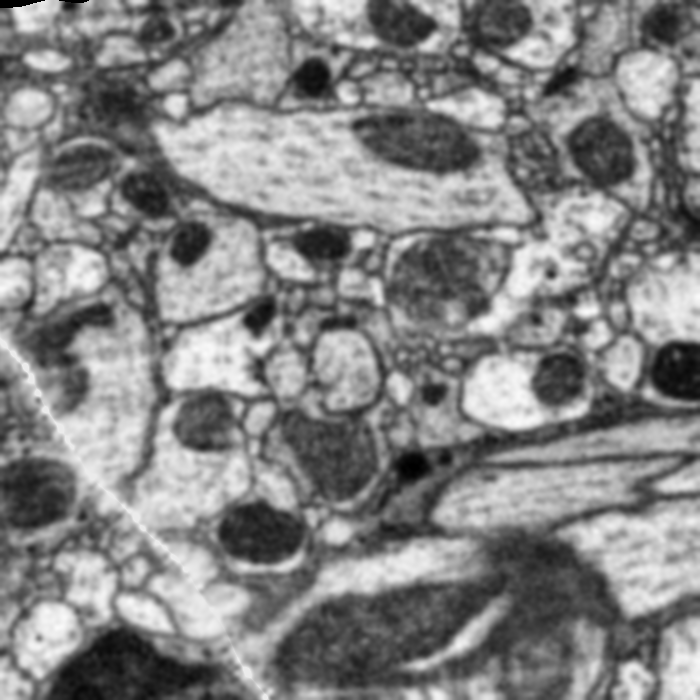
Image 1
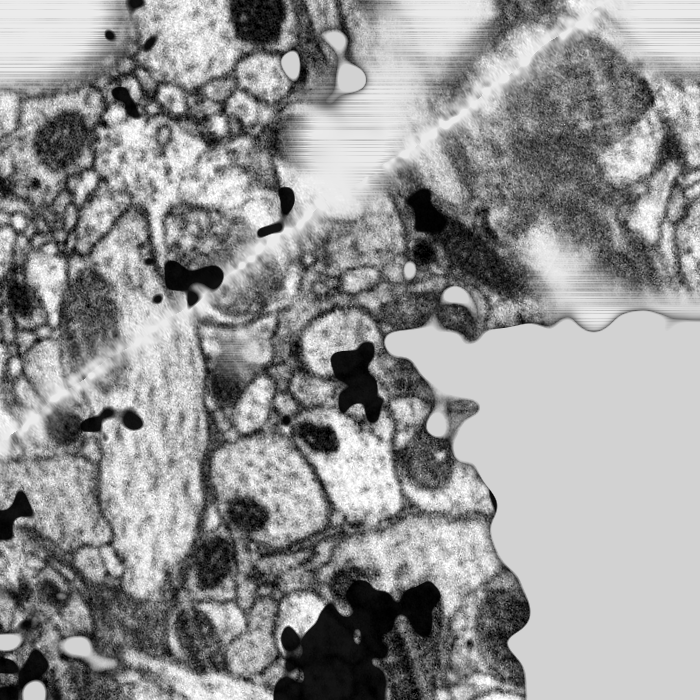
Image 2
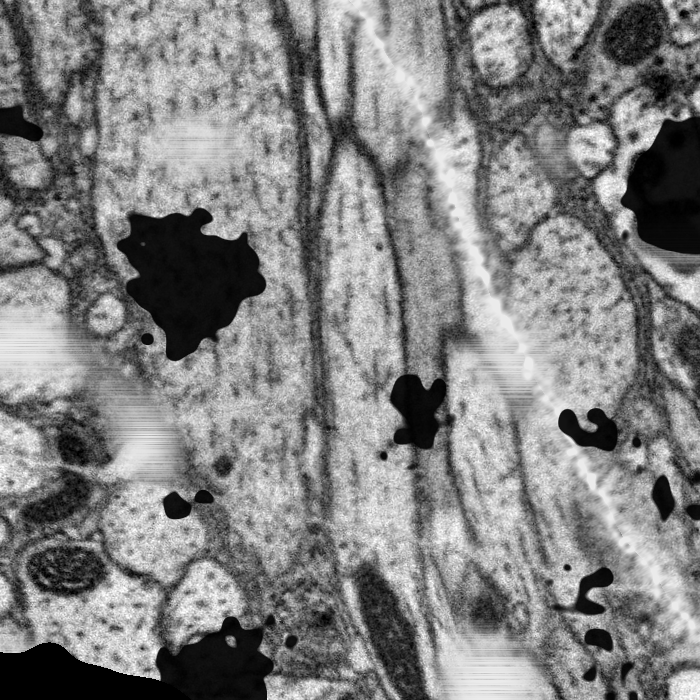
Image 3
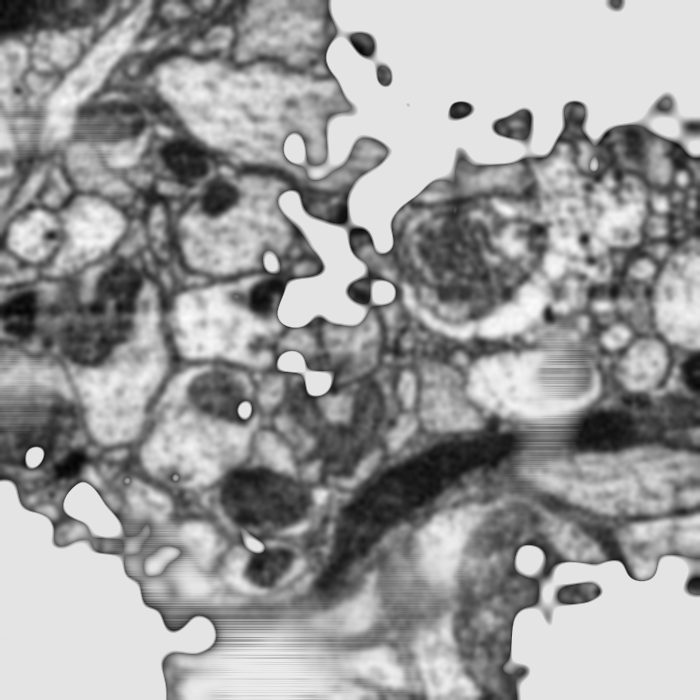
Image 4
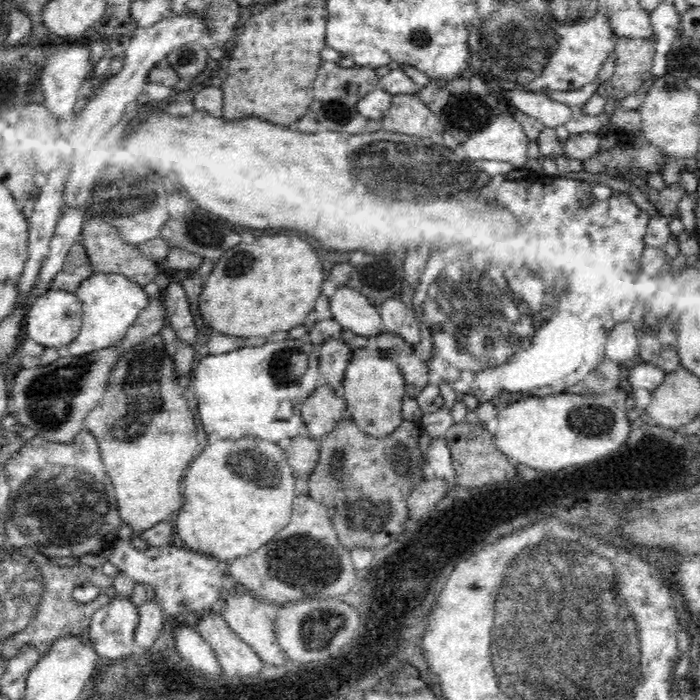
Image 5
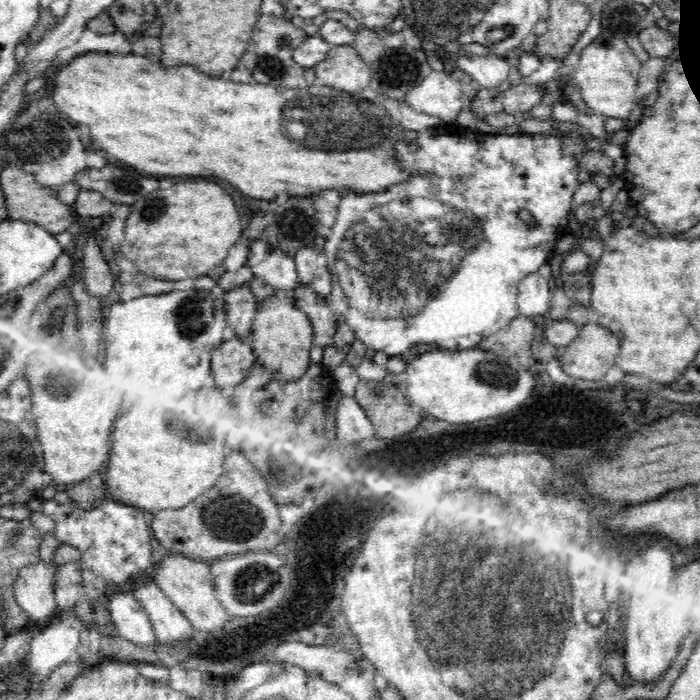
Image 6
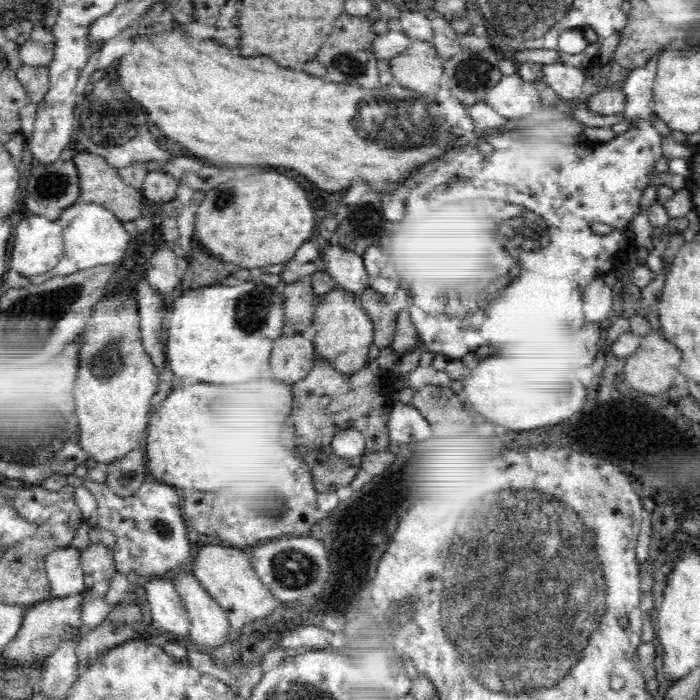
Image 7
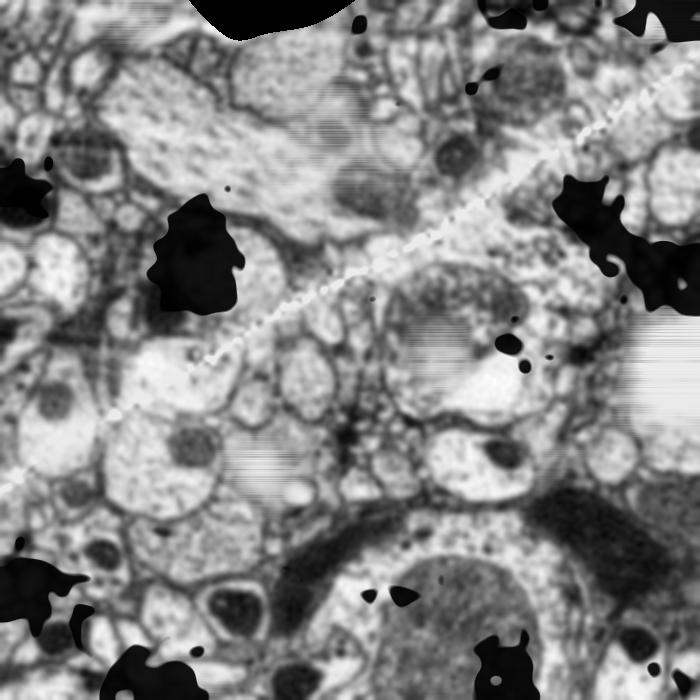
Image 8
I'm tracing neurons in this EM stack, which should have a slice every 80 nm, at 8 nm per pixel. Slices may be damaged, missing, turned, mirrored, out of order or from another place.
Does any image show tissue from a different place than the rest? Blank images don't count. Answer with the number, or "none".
3

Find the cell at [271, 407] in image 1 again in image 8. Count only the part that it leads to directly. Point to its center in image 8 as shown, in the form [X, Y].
[238, 440]

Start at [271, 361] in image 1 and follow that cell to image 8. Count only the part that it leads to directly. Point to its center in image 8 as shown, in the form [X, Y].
[254, 404]

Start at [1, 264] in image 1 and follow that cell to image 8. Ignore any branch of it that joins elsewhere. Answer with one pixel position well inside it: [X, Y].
[4, 268]

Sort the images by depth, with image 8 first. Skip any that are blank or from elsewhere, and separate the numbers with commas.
8, 7, 6, 5, 4, 2, 1

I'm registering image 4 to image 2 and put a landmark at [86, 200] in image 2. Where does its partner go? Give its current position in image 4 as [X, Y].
[570, 155]

